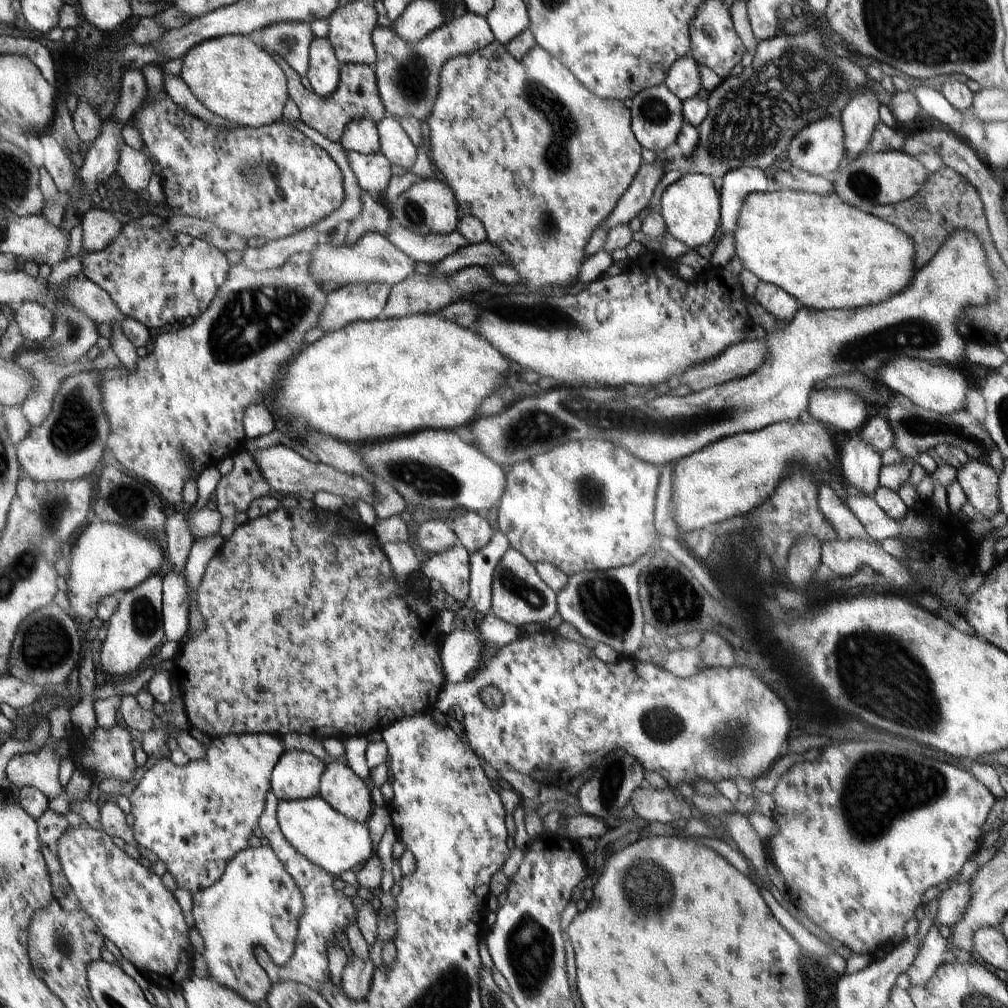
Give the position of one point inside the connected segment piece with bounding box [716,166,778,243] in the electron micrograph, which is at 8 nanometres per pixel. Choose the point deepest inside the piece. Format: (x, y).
(737, 184)

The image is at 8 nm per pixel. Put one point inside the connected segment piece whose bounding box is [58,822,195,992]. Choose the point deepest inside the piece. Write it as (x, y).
(128, 903)

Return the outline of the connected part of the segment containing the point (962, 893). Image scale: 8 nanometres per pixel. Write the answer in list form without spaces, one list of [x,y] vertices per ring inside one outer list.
[[[951,882],[951,888],[944,891],[938,900],[938,922],[940,925],[952,927],[968,912],[970,906],[971,882]]]

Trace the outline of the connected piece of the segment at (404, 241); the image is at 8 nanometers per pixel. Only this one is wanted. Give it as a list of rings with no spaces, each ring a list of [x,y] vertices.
[[[395,221],[390,224],[385,238],[415,262],[422,262],[426,268],[451,256],[456,250],[469,246],[466,238],[456,230],[444,236],[431,233],[424,236],[403,228]]]

